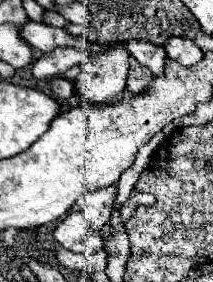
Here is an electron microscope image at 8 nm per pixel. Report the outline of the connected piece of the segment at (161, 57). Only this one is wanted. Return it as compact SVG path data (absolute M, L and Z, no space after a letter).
M127 41L127 43L121 43L131 57L135 57L141 65L149 67L157 77L163 77L165 75L165 65L169 61L167 53L163 47L159 45L151 45L147 41Z

